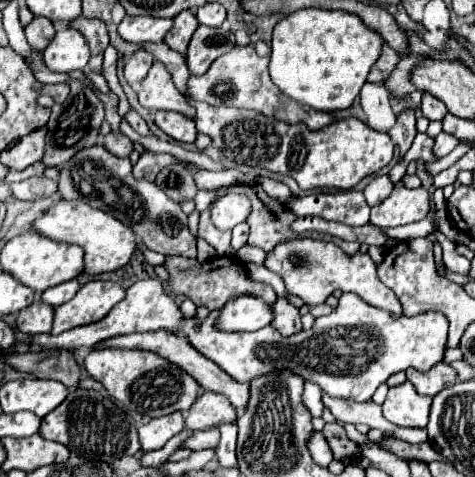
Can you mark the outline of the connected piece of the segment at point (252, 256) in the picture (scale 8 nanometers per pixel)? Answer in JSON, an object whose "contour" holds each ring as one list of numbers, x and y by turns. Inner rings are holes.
{"contour":[[245,244,241,250,237,250,235,256,237,256,241,262,245,262,245,264,249,264,249,262,263,264,263,260,265,260,265,252,263,252,263,250,257,250,255,246,249,246,249,244]]}

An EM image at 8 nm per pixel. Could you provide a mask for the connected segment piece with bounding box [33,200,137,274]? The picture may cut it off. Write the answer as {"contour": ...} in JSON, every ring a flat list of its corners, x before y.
{"contour":[[59,200,57,206,49,208,39,220,33,222,33,228,57,242,67,242,67,244,77,244,85,250,85,272,87,274,103,274,103,272,113,272,129,264,133,252,137,250,137,240,133,230,113,218,111,214,105,214,97,208,91,208,85,202,63,202]]}

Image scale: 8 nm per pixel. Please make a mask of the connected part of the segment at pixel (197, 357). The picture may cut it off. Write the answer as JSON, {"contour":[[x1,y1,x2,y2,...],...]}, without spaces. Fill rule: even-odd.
{"contour":[[157,330,157,332,143,332,143,334,129,334,129,336,115,336,109,338,101,344,97,344,97,348,105,348,105,346,117,346,117,348,139,348,139,350,151,350,163,358,167,358,169,362,177,364,179,368,183,368,185,372,189,372,203,390,211,390,211,392,219,392,223,396,227,396,231,400,231,404,239,410,245,412,245,406,249,402,249,384,247,382,237,382,233,380,229,374,225,374,215,362,211,362,209,358,205,358,203,354,199,354,181,334,169,334,165,330]]}

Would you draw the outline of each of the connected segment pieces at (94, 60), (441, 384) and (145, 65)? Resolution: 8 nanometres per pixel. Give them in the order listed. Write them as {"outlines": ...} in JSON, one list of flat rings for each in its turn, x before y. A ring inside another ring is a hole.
{"outlines":[[[75,18,71,22,71,28,79,30,85,40,89,42,91,48,91,60,89,60,89,70,93,72,101,72,101,62,103,62,103,52,109,46,109,34,105,28,105,22,101,20,89,20,89,18]],[[439,362,429,372,419,372,419,370,409,368,407,370,407,380,415,386,417,394,435,396,443,388,449,388,457,382,457,372,449,364]],[[147,50,135,52,135,54,131,56,131,60,127,62,127,66,125,66,125,80,127,80,131,86,133,86,133,84,139,84,139,82,145,78,145,74,149,72,151,64,153,64,153,56,151,56]]]}

